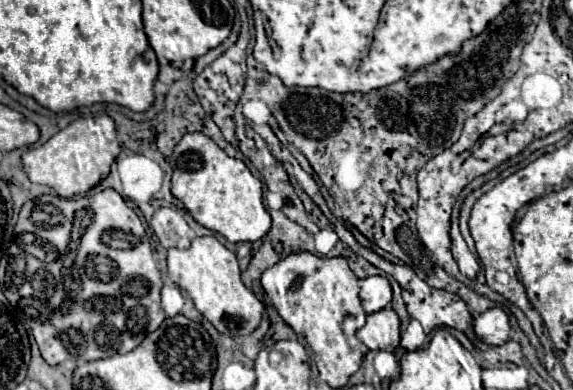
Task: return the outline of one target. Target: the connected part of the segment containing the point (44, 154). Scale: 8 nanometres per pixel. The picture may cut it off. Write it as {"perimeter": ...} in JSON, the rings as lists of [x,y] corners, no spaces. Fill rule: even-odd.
{"perimeter":[[[80,116],[70,122],[64,130],[54,134],[40,148],[26,150],[22,154],[24,172],[34,184],[44,184],[56,190],[62,198],[84,196],[88,190],[98,186],[108,174],[110,166],[120,154],[120,142],[116,136],[114,120],[110,116]]]}

